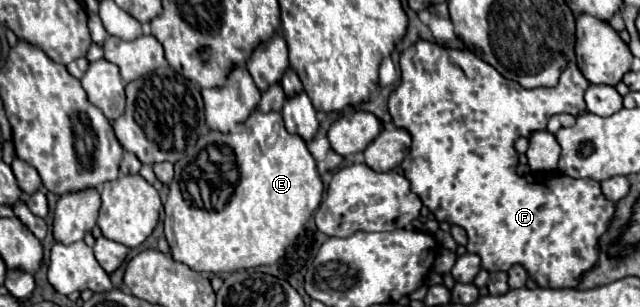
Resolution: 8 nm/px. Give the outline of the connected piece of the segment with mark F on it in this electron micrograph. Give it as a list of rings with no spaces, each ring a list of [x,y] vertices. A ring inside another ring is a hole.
[[[416,41],[402,53],[400,69],[402,79],[390,93],[388,107],[394,125],[412,135],[412,149],[400,167],[420,201],[438,221],[466,229],[466,251],[482,259],[482,269],[492,273],[522,265],[538,287],[576,287],[580,275],[596,263],[598,239],[614,215],[614,203],[602,195],[600,183],[594,179],[574,179],[560,171],[518,175],[518,153],[514,149],[518,137],[544,131],[552,115],[570,113],[578,117],[586,111],[584,91],[590,83],[576,63],[568,63],[556,87],[524,89],[520,83],[502,77],[492,65],[468,49],[448,49],[432,41]]]

